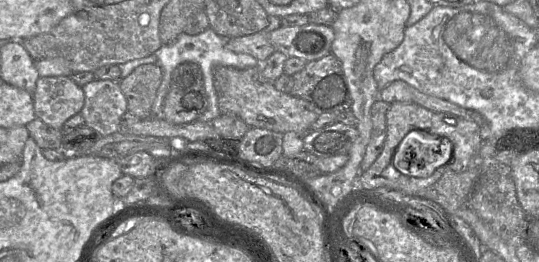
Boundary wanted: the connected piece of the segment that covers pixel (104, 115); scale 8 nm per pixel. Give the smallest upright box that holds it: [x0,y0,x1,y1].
[81,80,127,136]

